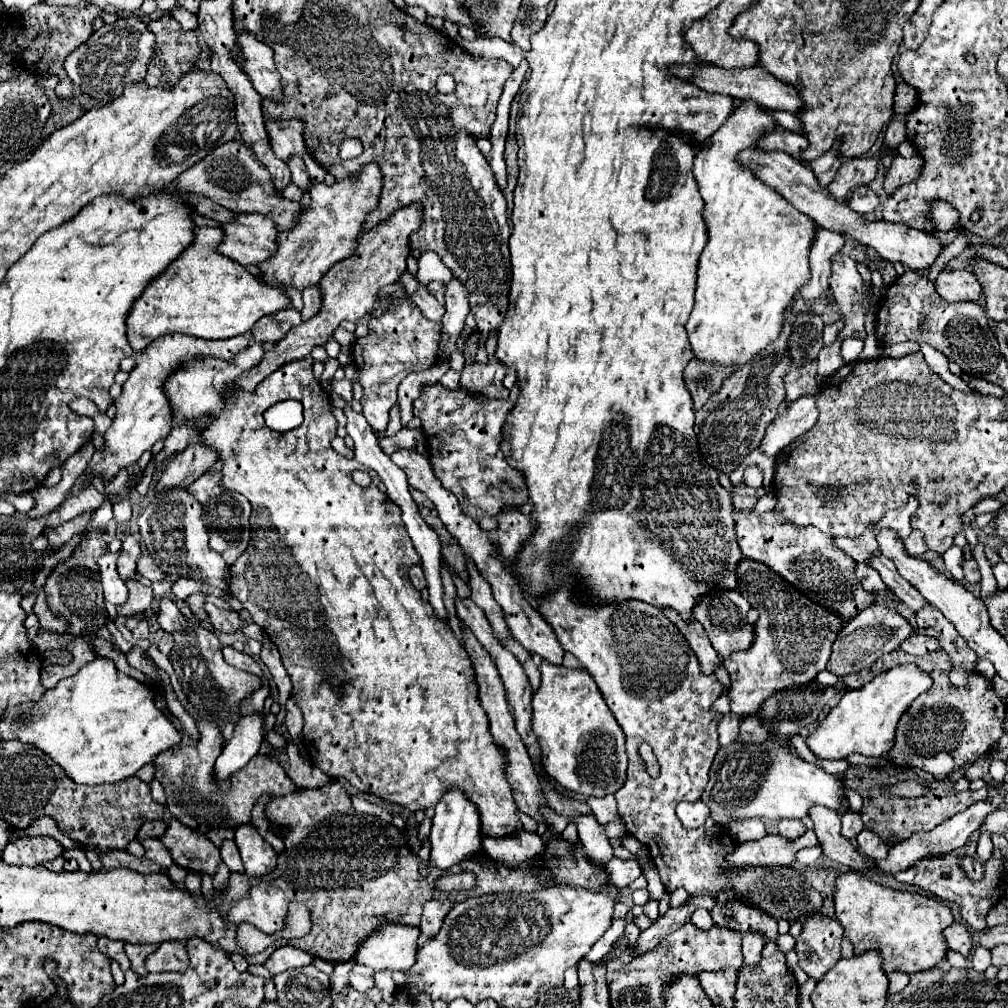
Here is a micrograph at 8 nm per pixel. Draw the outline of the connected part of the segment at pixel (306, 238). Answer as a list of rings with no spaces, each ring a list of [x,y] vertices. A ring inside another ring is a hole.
[[[377,162],[363,164],[361,170],[345,180],[335,182],[333,186],[315,184],[311,186],[311,204],[301,212],[297,224],[289,232],[281,232],[277,244],[277,254],[261,264],[259,268],[265,274],[269,284],[289,282],[295,288],[303,290],[321,280],[321,276],[331,268],[331,264],[351,256],[357,248],[359,236],[365,232],[365,218],[377,208],[379,196],[383,190],[383,172]]]

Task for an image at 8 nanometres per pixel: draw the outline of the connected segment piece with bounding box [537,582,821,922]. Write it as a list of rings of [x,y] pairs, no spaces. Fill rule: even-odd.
[[[575,582],[561,584],[551,596],[539,602],[543,602],[537,608],[539,614],[551,624],[563,650],[571,652],[581,662],[581,666],[597,680],[597,686],[603,692],[607,706],[611,708],[613,716],[617,718],[621,730],[627,736],[629,768],[627,768],[627,780],[623,788],[615,792],[617,808],[619,808],[621,820],[625,822],[627,832],[637,836],[649,848],[651,860],[655,862],[659,870],[665,890],[673,892],[675,888],[683,886],[687,888],[691,896],[697,896],[697,894],[717,896],[719,890],[733,888],[735,892],[741,892],[743,896],[747,896],[753,902],[753,906],[763,908],[773,918],[785,918],[789,922],[797,920],[799,912],[801,916],[809,916],[815,910],[819,910],[821,894],[809,886],[809,882],[799,870],[793,870],[789,866],[779,866],[779,868],[743,868],[743,872],[723,874],[723,856],[731,852],[731,848],[735,848],[735,842],[731,840],[731,836],[727,836],[727,828],[713,826],[713,828],[687,830],[677,818],[675,806],[681,800],[687,800],[687,802],[699,800],[703,788],[707,786],[709,768],[719,750],[717,724],[723,720],[723,714],[713,712],[711,706],[723,694],[723,684],[717,680],[715,674],[701,672],[695,652],[689,648],[679,628],[675,628],[675,624],[663,614],[663,610],[639,600],[587,604],[587,600],[581,596],[579,584]],[[643,742],[647,742],[657,754],[657,760],[661,764],[659,778],[651,778],[645,772],[645,764],[639,756],[639,746]]]

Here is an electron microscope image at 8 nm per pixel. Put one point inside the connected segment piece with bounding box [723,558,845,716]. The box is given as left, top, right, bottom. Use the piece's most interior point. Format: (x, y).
(793, 637)

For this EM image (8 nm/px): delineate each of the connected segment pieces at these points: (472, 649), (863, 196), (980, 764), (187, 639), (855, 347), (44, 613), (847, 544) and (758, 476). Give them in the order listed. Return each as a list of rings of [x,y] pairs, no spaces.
[[[463,626],[463,640],[465,640],[465,650],[467,650],[467,654],[473,662],[473,668],[475,668],[475,678],[477,678],[477,684],[479,684],[479,702],[481,702],[481,708],[485,710],[485,714],[489,718],[489,730],[491,730],[493,742],[505,752],[505,776],[507,776],[507,782],[511,784],[513,798],[515,798],[517,806],[521,808],[521,812],[529,814],[535,820],[543,820],[543,816],[537,812],[537,806],[545,804],[545,800],[541,796],[541,786],[539,786],[537,774],[533,770],[533,762],[527,754],[527,748],[525,748],[521,736],[515,730],[515,720],[509,712],[509,706],[507,706],[507,700],[505,700],[505,686],[503,686],[501,676],[495,668],[495,662],[485,652],[485,648],[479,644],[479,640],[473,636],[473,632],[467,630],[465,626]]]
[[[859,186],[849,198],[849,206],[859,214],[869,214],[871,216],[879,208],[879,198],[869,186]]]
[[[987,752],[983,758],[979,758],[979,760],[965,772],[965,776],[971,778],[971,780],[983,778],[987,784],[995,784],[995,780],[989,776],[989,764],[991,764],[991,760],[993,760],[993,756],[991,756],[991,752]]]
[[[163,598],[159,602],[159,612],[157,612],[157,622],[165,632],[171,632],[175,638],[175,646],[169,654],[171,664],[179,676],[179,682],[189,698],[189,704],[205,718],[213,720],[221,730],[225,728],[227,722],[237,724],[241,720],[241,712],[239,712],[239,704],[249,698],[255,690],[259,690],[263,686],[261,678],[243,670],[237,670],[233,666],[229,666],[223,660],[221,654],[221,646],[217,636],[213,634],[213,630],[197,626],[193,622],[189,622],[179,608],[175,606],[175,602]]]
[[[856,338],[847,339],[842,343],[841,355],[846,364],[856,360],[856,356],[858,356],[863,349],[864,345],[862,344],[863,343]]]
[[[39,592],[39,596],[37,596],[37,602],[35,602],[35,606],[33,606],[33,612],[37,614],[37,618],[39,618],[39,622],[41,622],[41,628],[65,632],[65,620],[63,620],[63,618],[57,618],[57,616],[49,610],[43,592]]]
[[[871,526],[857,538],[833,538],[833,542],[835,546],[839,546],[839,550],[843,550],[855,562],[867,562],[869,556],[879,552]]]
[[[755,466],[747,468],[747,470],[745,470],[745,482],[747,482],[749,486],[753,486],[753,488],[759,488],[759,486],[763,484],[763,472],[761,472],[759,468],[755,468]]]

